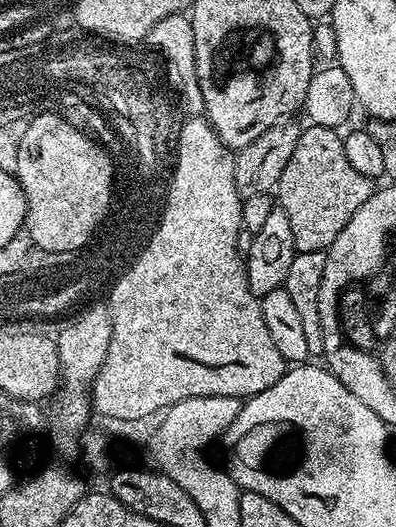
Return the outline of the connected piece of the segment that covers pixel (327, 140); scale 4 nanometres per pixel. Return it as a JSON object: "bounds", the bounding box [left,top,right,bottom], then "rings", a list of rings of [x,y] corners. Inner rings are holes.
{"bounds":[275,124,374,252],"rings":[[[312,124],[306,126],[299,134],[297,149],[285,165],[275,190],[278,204],[289,217],[296,252],[330,248],[349,218],[374,190],[373,181],[358,173],[346,160],[342,134],[338,130]]]}

